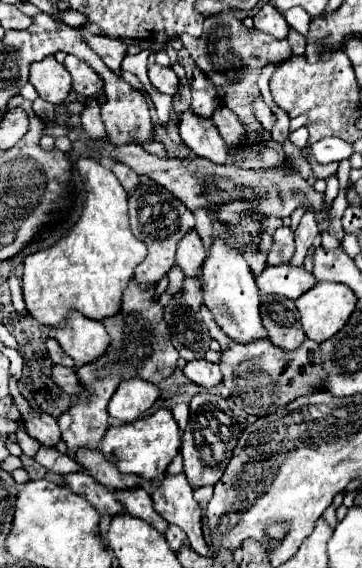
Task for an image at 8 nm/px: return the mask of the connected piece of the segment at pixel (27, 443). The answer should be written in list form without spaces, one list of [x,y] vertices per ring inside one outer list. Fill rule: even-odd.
[[[20,430],[20,432],[16,434],[16,438],[18,438],[18,446],[22,448],[22,452],[24,452],[26,456],[36,456],[36,450],[40,448],[40,444],[38,444],[34,438],[30,438],[24,430]]]

